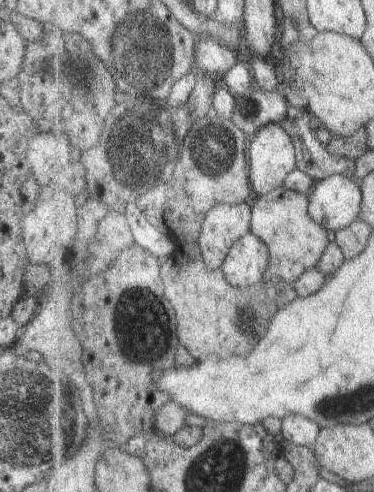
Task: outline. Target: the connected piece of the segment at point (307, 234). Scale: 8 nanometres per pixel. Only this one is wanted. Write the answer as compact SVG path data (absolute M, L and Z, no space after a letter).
M285 185L254 199L253 232L268 243L273 257L266 277L268 281L296 283L305 273L319 267L334 241L332 231L318 223L311 214L312 202L309 194L291 190Z

